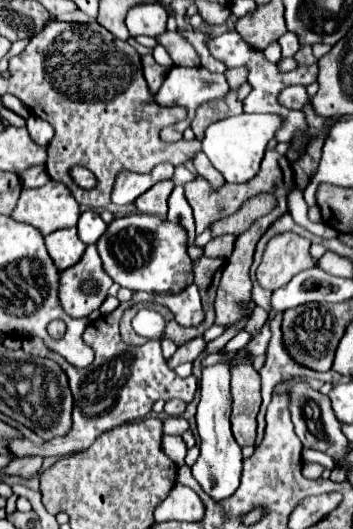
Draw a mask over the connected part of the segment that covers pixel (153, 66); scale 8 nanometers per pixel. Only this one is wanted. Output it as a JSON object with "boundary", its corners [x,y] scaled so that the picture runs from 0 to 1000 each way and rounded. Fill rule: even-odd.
{"boundary":[[[414,102],[414,106],[402,106],[402,132],[408,132],[408,147],[414,147],[414,155],[419,155],[419,170],[425,170],[431,178],[442,178],[448,166],[459,163],[459,155],[465,155],[470,129],[448,125],[448,121],[436,117],[431,102]]]}

